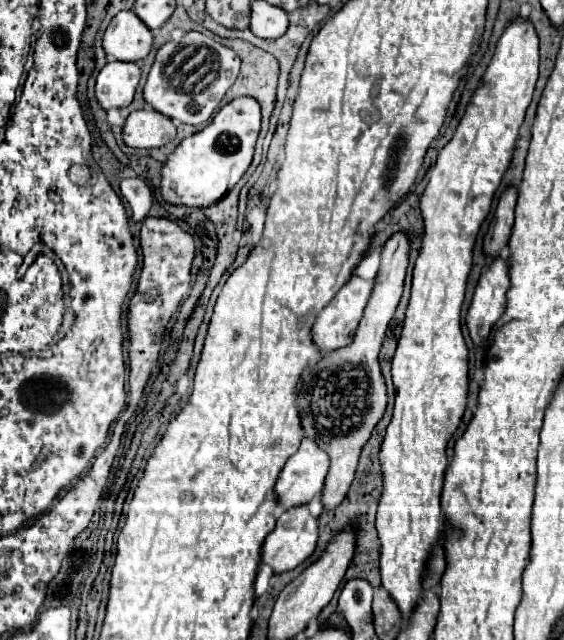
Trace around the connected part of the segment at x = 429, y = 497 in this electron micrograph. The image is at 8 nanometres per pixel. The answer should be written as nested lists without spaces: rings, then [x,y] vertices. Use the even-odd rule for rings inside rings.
[[[514,21],[504,29],[502,37],[498,39],[492,61],[484,71],[482,83],[472,93],[472,99],[466,107],[464,117],[458,123],[458,129],[454,131],[454,137],[438,151],[436,163],[430,173],[430,181],[420,197],[424,235],[422,235],[422,247],[414,263],[410,303],[406,309],[398,347],[392,357],[396,405],[394,405],[394,417],[380,445],[380,467],[382,467],[384,489],[380,495],[378,515],[376,515],[376,529],[382,543],[382,553],[380,553],[382,585],[390,591],[390,595],[398,603],[404,621],[410,617],[414,603],[418,603],[420,599],[424,565],[432,545],[438,541],[440,493],[444,485],[444,471],[448,467],[446,443],[456,431],[466,407],[468,349],[460,331],[460,307],[466,293],[466,279],[472,267],[472,247],[482,221],[490,213],[492,197],[502,181],[502,175],[506,173],[512,161],[518,129],[530,105],[536,79],[538,79],[536,29],[532,23]]]

